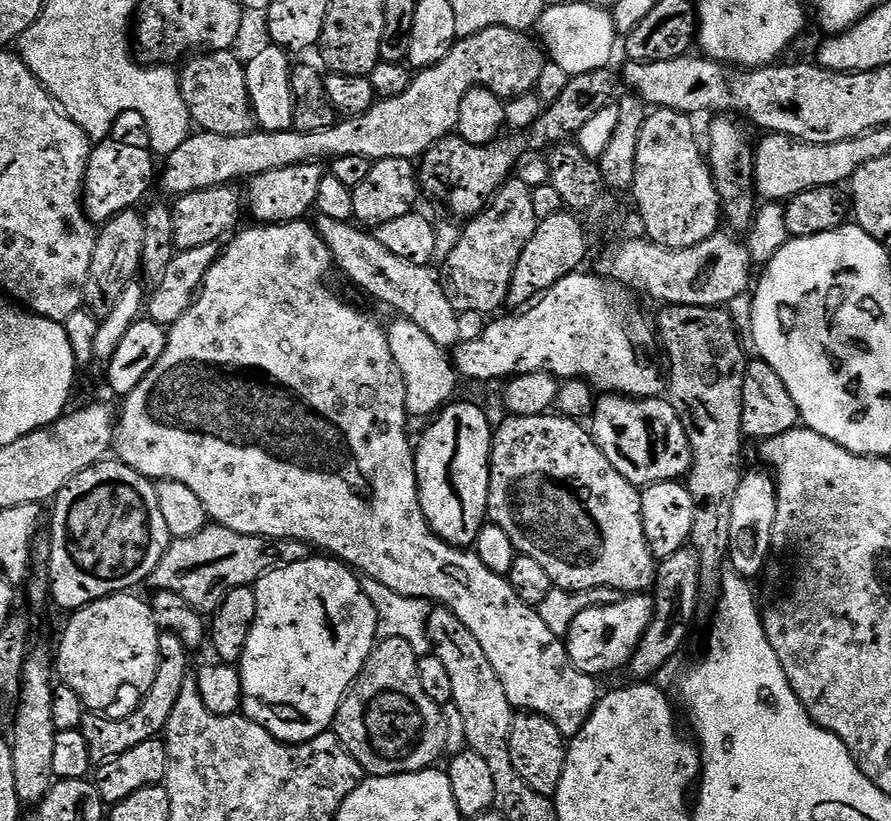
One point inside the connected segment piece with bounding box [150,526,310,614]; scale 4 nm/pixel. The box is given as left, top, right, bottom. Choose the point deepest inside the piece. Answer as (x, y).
(203, 568)

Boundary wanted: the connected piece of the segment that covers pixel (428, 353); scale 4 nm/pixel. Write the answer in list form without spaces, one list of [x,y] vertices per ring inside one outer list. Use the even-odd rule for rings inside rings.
[[[396,318],[392,325],[387,325],[390,354],[394,354],[394,362],[404,379],[406,386],[406,402],[409,417],[435,417],[436,413],[457,395],[456,380],[458,373],[449,353],[438,347],[418,326],[403,318]]]

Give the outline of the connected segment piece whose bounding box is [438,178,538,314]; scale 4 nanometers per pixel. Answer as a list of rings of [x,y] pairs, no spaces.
[[[509,178],[492,195],[487,206],[478,215],[471,217],[465,223],[468,225],[463,225],[460,228],[458,242],[454,246],[454,250],[450,250],[448,257],[442,261],[441,268],[444,269],[439,269],[438,272],[438,279],[440,285],[444,288],[446,298],[450,298],[450,306],[454,306],[454,310],[458,314],[462,312],[491,314],[491,312],[496,311],[496,313],[499,313],[501,311],[499,308],[505,307],[508,287],[514,274],[514,266],[518,262],[518,258],[522,258],[522,250],[526,246],[526,242],[530,242],[530,238],[534,238],[534,230],[538,223],[534,212],[532,194],[533,189],[530,186],[526,186],[525,182],[517,178]]]

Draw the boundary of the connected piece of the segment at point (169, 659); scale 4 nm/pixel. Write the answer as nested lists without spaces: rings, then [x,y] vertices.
[[[161,631],[158,638],[160,661],[158,674],[154,678],[154,686],[139,697],[140,705],[133,712],[125,714],[121,720],[111,720],[108,714],[85,714],[80,723],[79,731],[86,738],[86,747],[90,749],[93,765],[99,766],[107,760],[118,758],[118,754],[126,754],[126,750],[134,750],[141,742],[157,739],[163,733],[170,713],[174,710],[174,702],[178,702],[178,694],[182,694],[182,686],[189,679],[188,656],[190,649],[182,646],[174,634]]]

